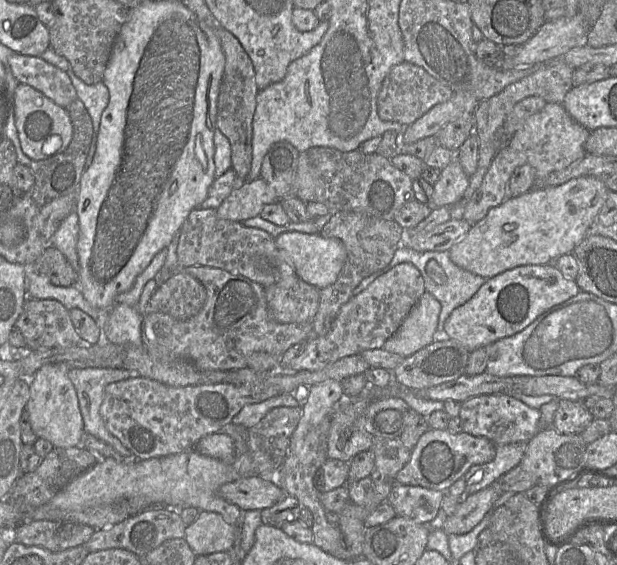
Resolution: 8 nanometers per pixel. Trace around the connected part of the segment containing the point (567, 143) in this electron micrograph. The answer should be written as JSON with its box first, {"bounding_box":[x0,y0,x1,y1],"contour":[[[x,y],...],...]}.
{"bounding_box":[454,103,590,225],"contour":[[[546,103],[541,111],[527,118],[511,141],[496,153],[481,186],[454,215],[461,216],[471,225],[479,222],[491,208],[508,198],[509,179],[516,168],[530,165],[535,170],[536,180],[562,170],[586,155],[584,146],[590,133],[568,114],[563,104]]]}

